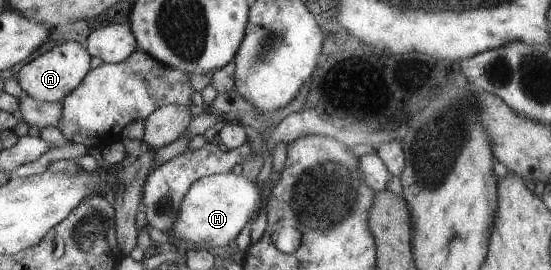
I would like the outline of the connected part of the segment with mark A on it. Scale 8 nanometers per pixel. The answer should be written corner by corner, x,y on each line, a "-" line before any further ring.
66,41
25,64
17,79
23,93
30,97
39,101
62,101
80,86
85,74
91,69
89,60
89,51
82,44
76,41

